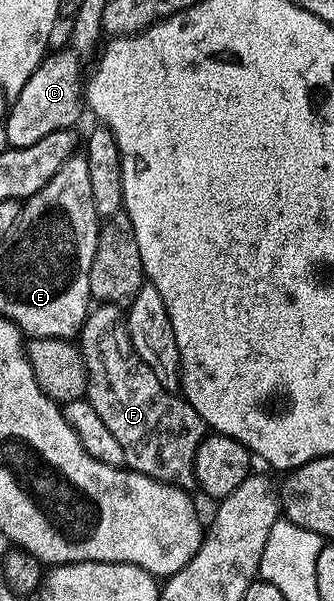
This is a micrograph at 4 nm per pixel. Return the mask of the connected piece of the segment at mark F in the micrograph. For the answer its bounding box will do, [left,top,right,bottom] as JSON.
[78,301,206,488]

